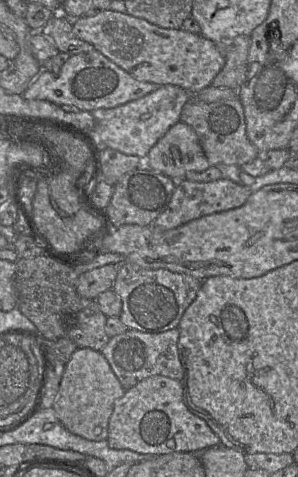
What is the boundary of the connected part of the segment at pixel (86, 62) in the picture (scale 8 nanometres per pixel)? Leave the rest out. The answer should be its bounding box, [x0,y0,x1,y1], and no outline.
[22,50,160,112]

